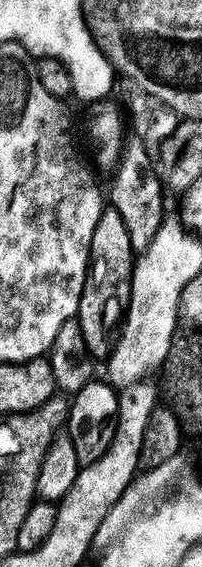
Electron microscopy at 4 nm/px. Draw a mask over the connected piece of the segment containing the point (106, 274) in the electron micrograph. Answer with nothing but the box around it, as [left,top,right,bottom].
[78,206,136,363]

